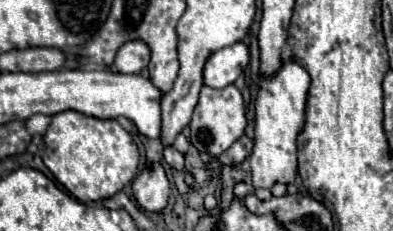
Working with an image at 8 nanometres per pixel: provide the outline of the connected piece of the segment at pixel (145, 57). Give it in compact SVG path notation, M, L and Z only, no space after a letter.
M141 38L133 42L125 42L115 56L115 68L121 74L141 74L149 64L149 46L141 42Z

